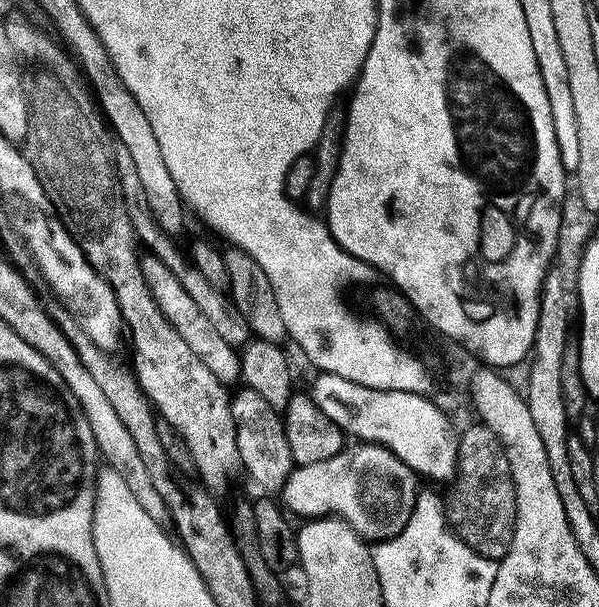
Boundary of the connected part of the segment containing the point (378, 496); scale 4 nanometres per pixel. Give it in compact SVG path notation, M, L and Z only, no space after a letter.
M362 442L353 446L331 461L297 467L285 483L284 506L290 512L302 515L305 521L336 517L351 525L360 539L373 545L384 543L403 533L411 521L419 498L419 476L379 443Z

